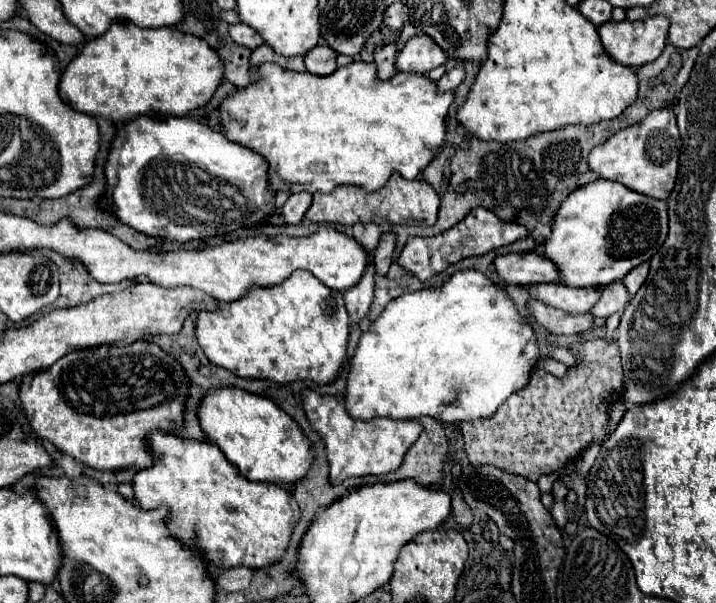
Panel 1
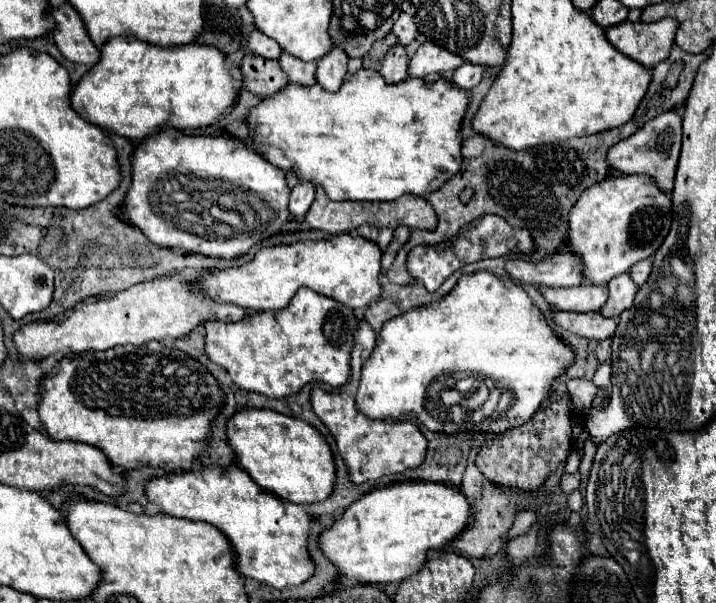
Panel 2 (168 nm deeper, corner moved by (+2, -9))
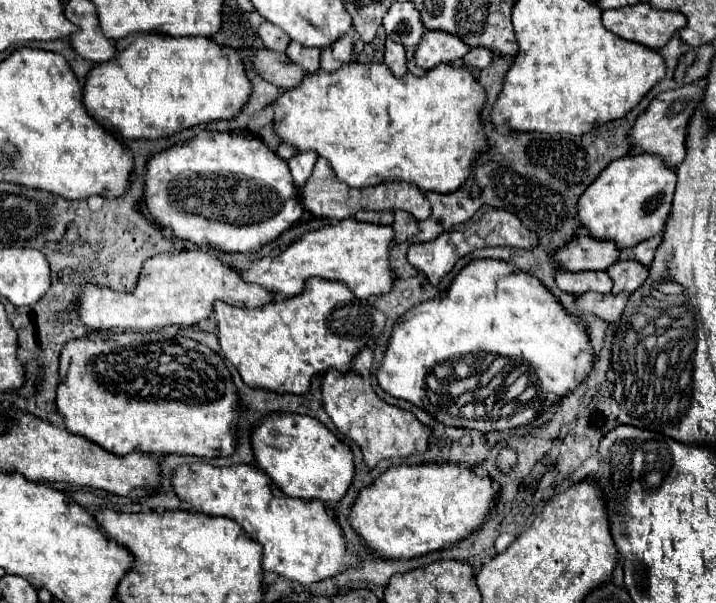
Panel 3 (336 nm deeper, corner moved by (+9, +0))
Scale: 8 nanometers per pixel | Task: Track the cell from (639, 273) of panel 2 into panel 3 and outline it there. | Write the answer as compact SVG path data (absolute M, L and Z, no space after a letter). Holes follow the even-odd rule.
M660 235L638 243L638 247L632 249L634 259L636 259L638 263L642 263L642 265L650 265L652 259L654 259L654 251L656 251L656 247L658 247L658 241L660 241Z

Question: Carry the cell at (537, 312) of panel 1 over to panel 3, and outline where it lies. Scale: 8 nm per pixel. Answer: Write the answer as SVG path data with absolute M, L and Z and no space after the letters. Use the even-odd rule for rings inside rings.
M584 293L576 297L576 307L580 313L592 313L606 323L614 323L620 319L622 309L626 307L628 295L596 295L596 293Z

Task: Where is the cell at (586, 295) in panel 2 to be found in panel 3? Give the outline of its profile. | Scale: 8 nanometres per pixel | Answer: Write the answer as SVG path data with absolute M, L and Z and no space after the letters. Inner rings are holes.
M556 271L554 281L556 281L558 289L572 293L572 295L582 295L588 291L610 293L610 289L612 289L612 281L606 271L580 271L580 273Z

